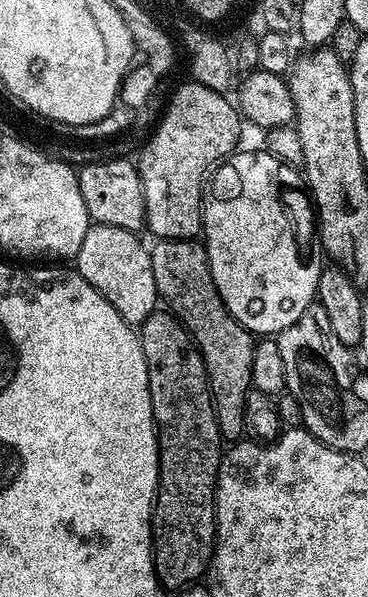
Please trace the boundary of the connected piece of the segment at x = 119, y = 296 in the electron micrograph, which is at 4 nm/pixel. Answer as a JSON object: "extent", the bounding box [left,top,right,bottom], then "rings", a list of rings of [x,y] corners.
{"extent":[74,224,158,328],"rings":[[[99,224],[89,225],[86,240],[78,248],[74,259],[74,269],[134,328],[144,323],[158,306],[158,295],[149,247],[139,242],[137,235],[126,228],[114,228]]]}

